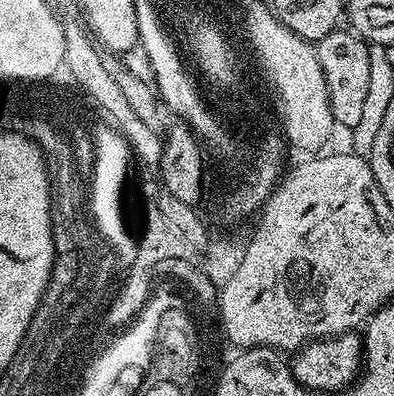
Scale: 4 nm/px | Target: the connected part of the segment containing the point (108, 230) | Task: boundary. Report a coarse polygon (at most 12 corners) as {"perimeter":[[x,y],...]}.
{"perimeter":[[116,127],[93,140],[93,218],[128,266],[138,246],[121,195],[131,144]]}

